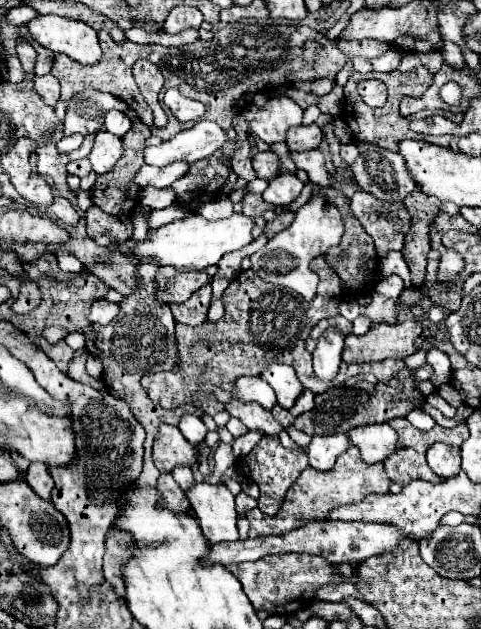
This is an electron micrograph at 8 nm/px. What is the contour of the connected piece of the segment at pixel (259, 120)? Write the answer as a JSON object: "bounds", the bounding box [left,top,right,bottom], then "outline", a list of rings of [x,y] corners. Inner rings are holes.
{"bounds":[250,95,302,143],"outline":[[[286,95],[270,97],[264,107],[258,109],[256,119],[250,123],[256,137],[266,143],[284,141],[286,131],[290,127],[298,127],[302,123],[302,109]]]}

